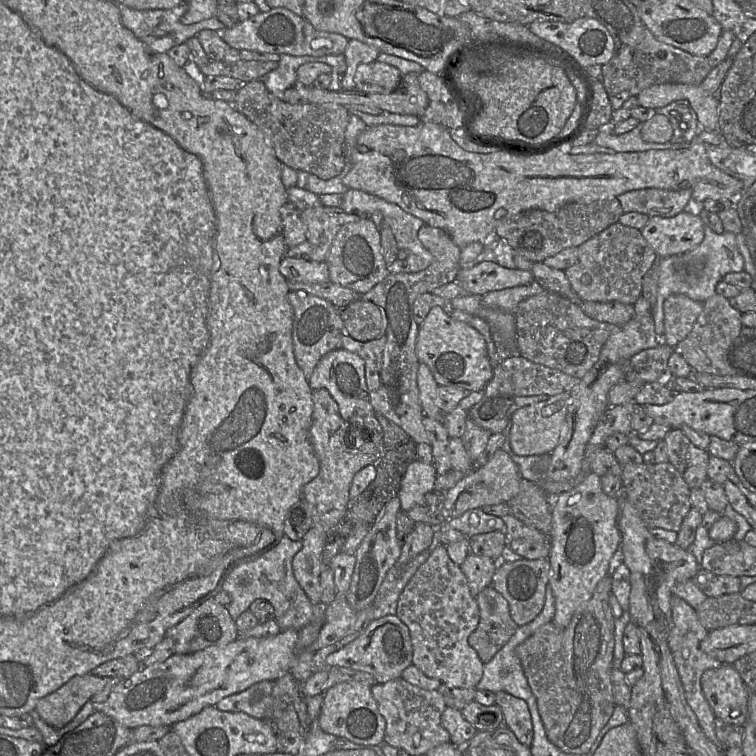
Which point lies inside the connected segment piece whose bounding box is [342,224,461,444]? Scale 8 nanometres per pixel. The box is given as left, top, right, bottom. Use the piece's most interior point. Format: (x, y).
(391, 364)

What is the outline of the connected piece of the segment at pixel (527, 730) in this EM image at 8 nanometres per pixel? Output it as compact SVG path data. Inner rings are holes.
M500 691L495 693L495 703L502 709L505 725L522 744L530 747L534 737L534 730L526 701Z

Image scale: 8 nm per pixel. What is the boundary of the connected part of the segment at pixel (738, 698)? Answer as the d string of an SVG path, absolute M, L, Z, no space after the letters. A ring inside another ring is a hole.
M732 664L706 670L701 677L701 687L717 719L740 726L746 723L749 690Z

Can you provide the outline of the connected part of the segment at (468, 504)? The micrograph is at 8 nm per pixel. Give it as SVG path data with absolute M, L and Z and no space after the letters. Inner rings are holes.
M503 449L497 450L485 464L475 467L446 492L445 519L459 517L468 510L508 503L519 493L521 479L519 467L510 455Z

